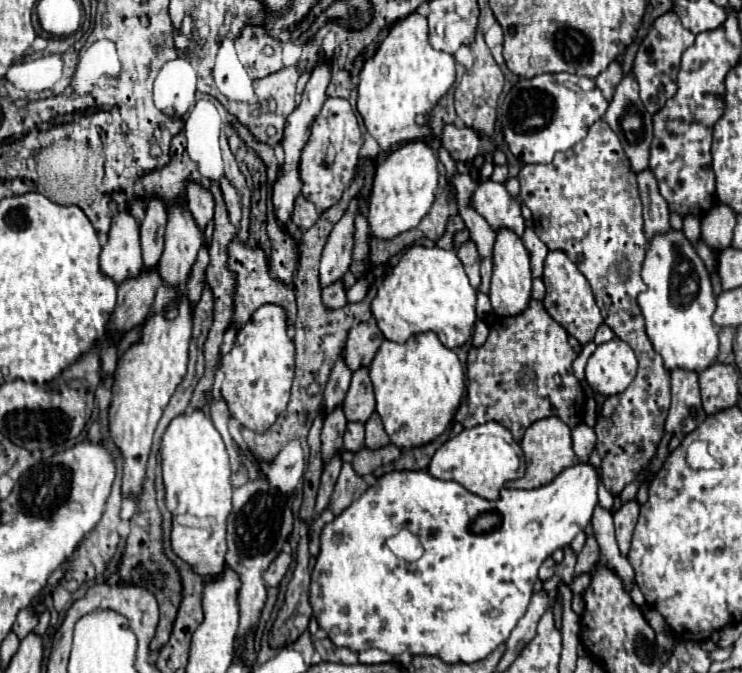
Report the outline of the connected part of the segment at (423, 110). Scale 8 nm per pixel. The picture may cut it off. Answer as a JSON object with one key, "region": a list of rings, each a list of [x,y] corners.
{"region":[[[410,13],[390,27],[388,37],[380,43],[374,57],[364,63],[358,85],[358,111],[370,135],[378,141],[382,151],[388,153],[396,143],[432,135],[432,109],[452,83],[454,57],[432,49],[428,43],[426,17]]]}

